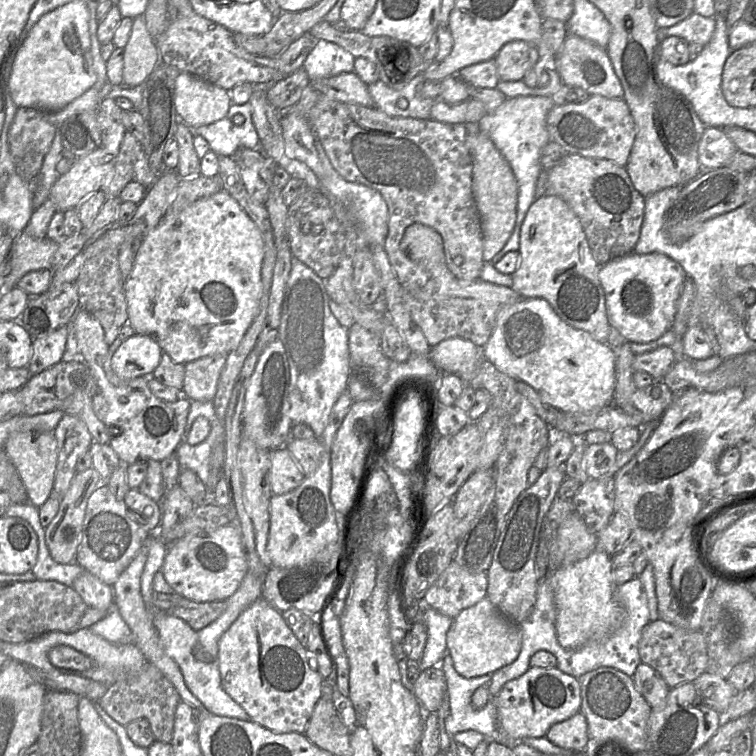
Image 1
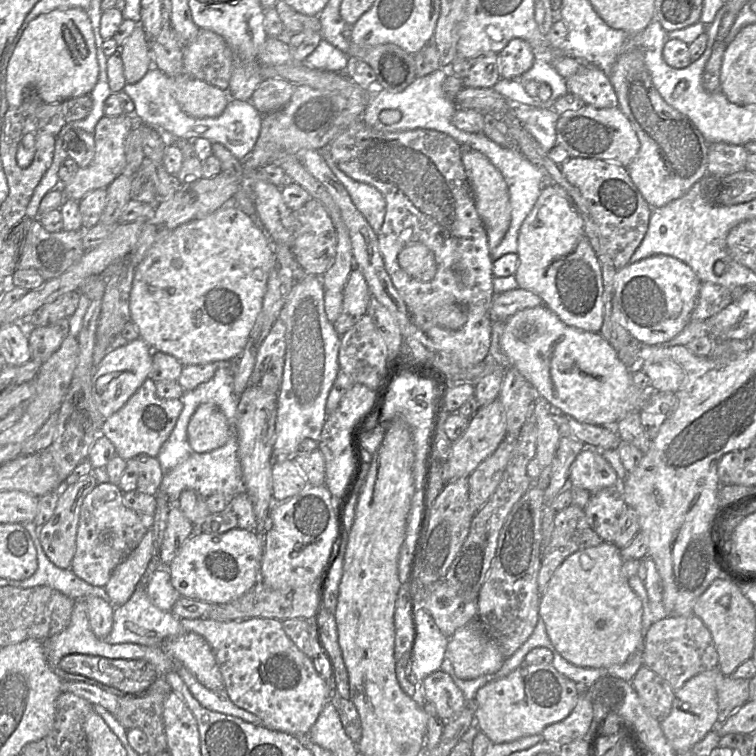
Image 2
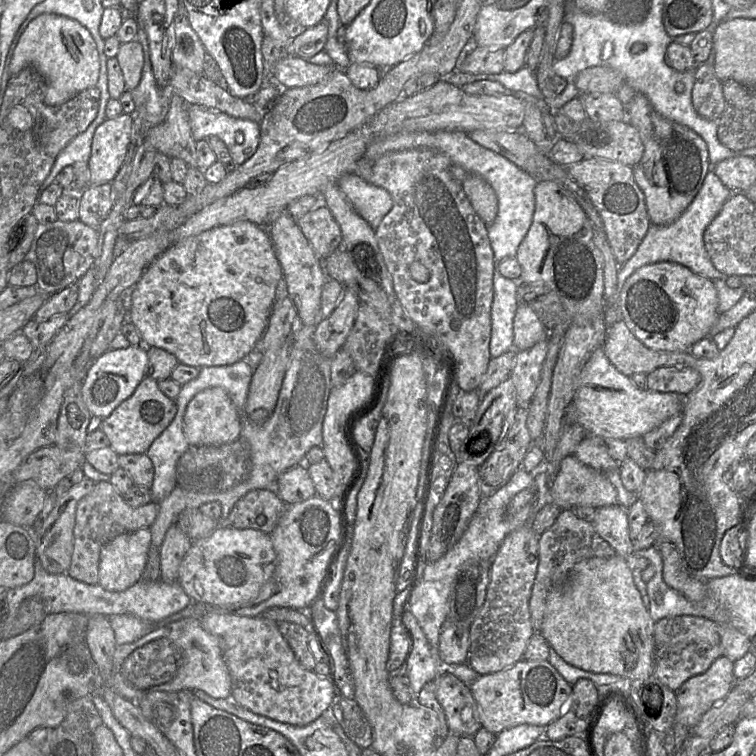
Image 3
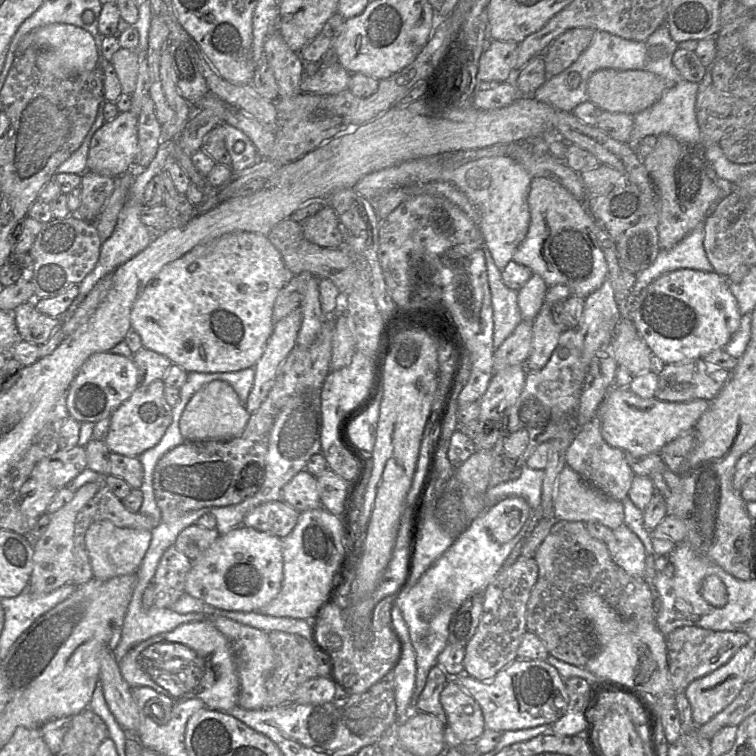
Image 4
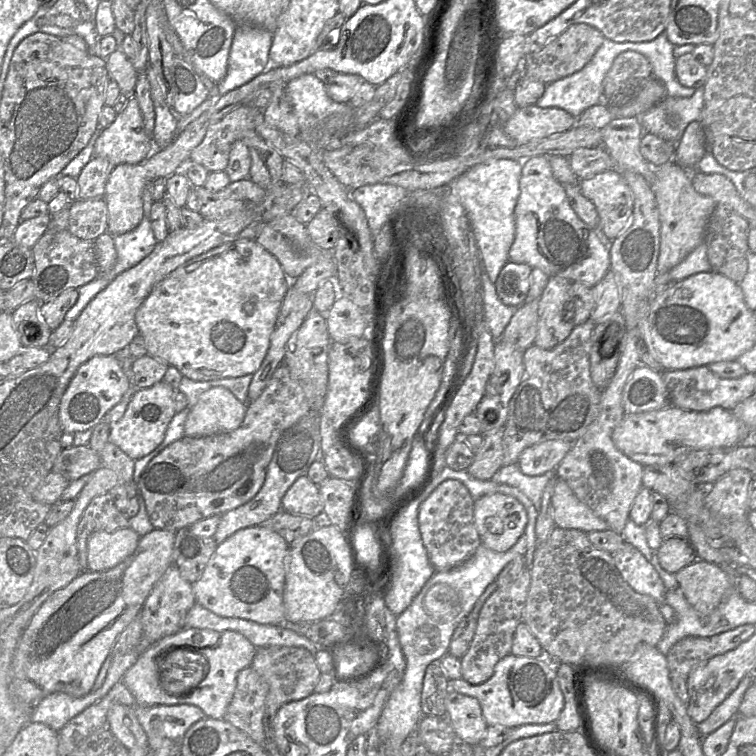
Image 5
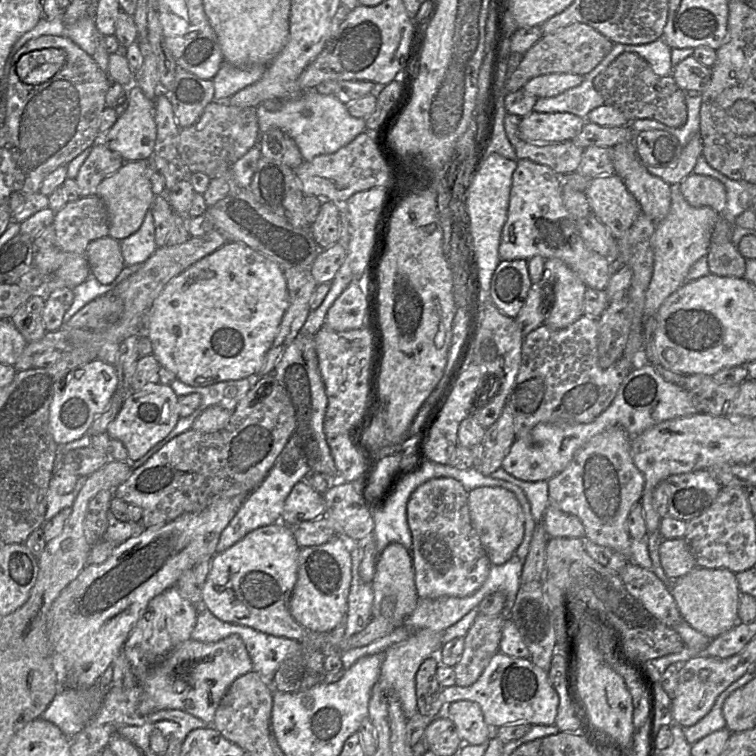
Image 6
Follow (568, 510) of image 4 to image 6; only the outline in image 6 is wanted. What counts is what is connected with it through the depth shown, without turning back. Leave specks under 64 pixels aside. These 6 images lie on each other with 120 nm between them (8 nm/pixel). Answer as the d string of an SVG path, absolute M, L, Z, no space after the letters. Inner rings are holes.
M549 504L545 510L542 524L549 537L583 538L585 529L581 520Z

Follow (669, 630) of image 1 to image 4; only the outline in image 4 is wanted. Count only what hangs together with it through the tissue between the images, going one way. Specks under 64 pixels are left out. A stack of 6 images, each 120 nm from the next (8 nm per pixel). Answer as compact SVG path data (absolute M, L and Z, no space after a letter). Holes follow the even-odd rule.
M682 626L665 636L669 679L673 690L684 691L695 679L724 665L740 648L753 643L743 632L713 631L697 626Z

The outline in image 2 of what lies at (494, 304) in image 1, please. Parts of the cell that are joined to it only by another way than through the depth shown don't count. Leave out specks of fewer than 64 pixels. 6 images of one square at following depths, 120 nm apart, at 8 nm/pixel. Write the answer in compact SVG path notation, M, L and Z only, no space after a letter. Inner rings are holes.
M424 244L407 245L398 255L402 269L421 282L429 282L436 275L437 264L434 253ZM517 287L513 290L493 295L490 303L492 323L496 320L506 321L516 312L543 304L541 298L531 291Z

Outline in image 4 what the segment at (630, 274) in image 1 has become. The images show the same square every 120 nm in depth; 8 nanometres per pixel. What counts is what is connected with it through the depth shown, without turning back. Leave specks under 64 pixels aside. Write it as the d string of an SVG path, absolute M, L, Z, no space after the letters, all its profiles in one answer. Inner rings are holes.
M678 269L661 275L642 289L637 296L633 296L633 288L631 292L629 319L662 364L702 359L714 350L725 349L739 329L741 317L737 300L729 289L728 278L714 271Z

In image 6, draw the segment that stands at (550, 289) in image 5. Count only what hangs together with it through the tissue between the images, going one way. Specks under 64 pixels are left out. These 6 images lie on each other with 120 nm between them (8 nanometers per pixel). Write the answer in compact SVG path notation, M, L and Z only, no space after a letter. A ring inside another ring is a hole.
M548 258L544 270L550 274L554 299L545 302L545 322L549 328L559 330L574 323L583 313L584 294L587 286L562 260Z

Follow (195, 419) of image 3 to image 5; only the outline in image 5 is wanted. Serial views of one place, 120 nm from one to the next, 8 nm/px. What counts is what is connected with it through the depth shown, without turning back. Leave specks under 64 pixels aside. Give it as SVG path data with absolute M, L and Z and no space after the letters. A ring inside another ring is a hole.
M213 387L203 392L184 423L188 437L212 436L239 428L247 404L241 403L228 389Z

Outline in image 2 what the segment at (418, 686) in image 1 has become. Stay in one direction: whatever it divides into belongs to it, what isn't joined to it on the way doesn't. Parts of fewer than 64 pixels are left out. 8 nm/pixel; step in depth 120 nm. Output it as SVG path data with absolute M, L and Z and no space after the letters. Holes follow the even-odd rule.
M437 670L421 683L425 697L432 702L443 721L448 721L467 704L462 691L447 673Z

